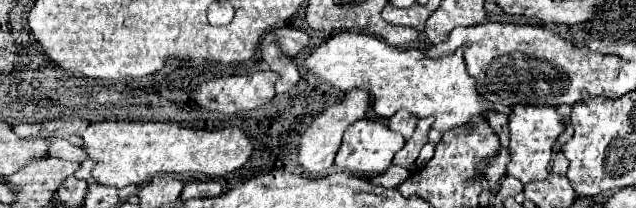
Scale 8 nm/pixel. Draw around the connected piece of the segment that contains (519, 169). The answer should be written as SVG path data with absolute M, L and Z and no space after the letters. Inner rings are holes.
M521 104L513 106L509 114L511 162L507 164L507 174L515 176L523 184L545 178L549 174L553 146L557 144L557 138L563 130L565 130L563 116L557 112L555 106L521 106Z

